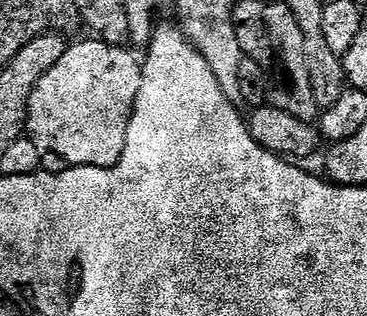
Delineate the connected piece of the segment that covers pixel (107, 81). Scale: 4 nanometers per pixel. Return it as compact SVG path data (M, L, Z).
M90 38L84 43L72 42L65 57L61 57L61 61L37 81L29 97L25 135L39 151L64 159L67 167L115 167L125 153L127 130L135 111L135 98L141 89L143 69L140 60L135 60L126 51L126 46Z

